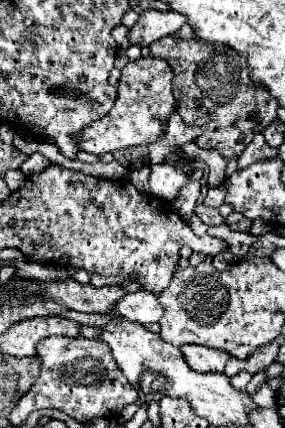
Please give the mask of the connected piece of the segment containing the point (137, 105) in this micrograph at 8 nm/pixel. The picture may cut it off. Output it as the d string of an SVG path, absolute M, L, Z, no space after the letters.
M152 56L134 62L132 70L134 70L134 82L130 82L130 64L122 70L116 104L104 118L92 122L90 128L82 132L82 140L78 144L80 150L92 154L104 154L114 150L126 150L132 146L142 146L142 144L148 146L164 136L164 126L174 112L174 96L170 84L172 72L164 60Z

